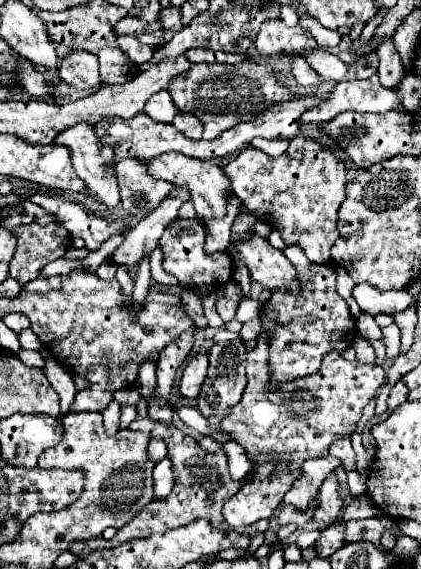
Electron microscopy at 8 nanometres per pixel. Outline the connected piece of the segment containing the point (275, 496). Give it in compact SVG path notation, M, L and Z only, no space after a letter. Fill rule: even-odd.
M262 331L256 339L256 347L246 353L246 369L248 369L248 385L244 389L244 395L240 403L236 403L230 409L230 415L226 415L220 421L218 431L226 433L236 441L238 445L244 447L248 461L252 463L252 469L248 471L246 479L242 481L242 487L236 495L232 495L224 507L222 507L222 517L224 521L238 529L238 527L248 527L260 519L270 519L282 497L292 489L294 481L298 481L302 473L302 465L306 459L314 457L326 457L328 447L338 439L338 437L350 437L356 431L356 423L362 415L362 407L376 395L378 387L384 383L384 369L378 365L366 365L366 363L350 363L346 361L338 351L330 351L322 359L322 367L318 373L308 375L308 377L298 377L292 381L286 381L280 385L280 389L272 391L268 389L270 385L270 365L268 365L268 333Z

